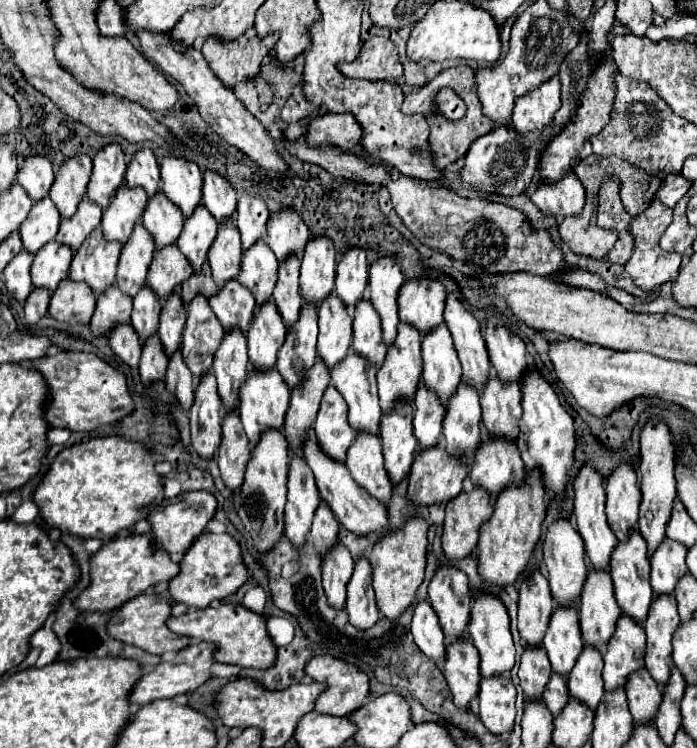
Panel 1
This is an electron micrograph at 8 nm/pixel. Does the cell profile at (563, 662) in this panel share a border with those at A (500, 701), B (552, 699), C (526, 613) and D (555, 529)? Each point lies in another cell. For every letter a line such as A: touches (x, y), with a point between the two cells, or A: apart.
A: apart
B: touches (559, 674)
C: touches (547, 625)
D: touches (566, 605)

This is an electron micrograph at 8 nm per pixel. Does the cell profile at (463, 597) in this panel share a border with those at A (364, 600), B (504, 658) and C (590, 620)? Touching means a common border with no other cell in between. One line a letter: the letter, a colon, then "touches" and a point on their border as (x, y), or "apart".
A: apart
B: touches (469, 612)
C: apart

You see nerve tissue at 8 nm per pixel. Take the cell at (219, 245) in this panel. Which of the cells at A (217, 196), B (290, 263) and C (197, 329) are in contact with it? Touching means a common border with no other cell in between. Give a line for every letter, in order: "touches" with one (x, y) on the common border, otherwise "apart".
A: touches (226, 216)
B: apart
C: apart

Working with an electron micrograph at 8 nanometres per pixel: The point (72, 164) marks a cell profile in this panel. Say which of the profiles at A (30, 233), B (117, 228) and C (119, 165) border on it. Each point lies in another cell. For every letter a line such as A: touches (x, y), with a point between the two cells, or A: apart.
A: touches (55, 206)
B: apart
C: touches (90, 176)

